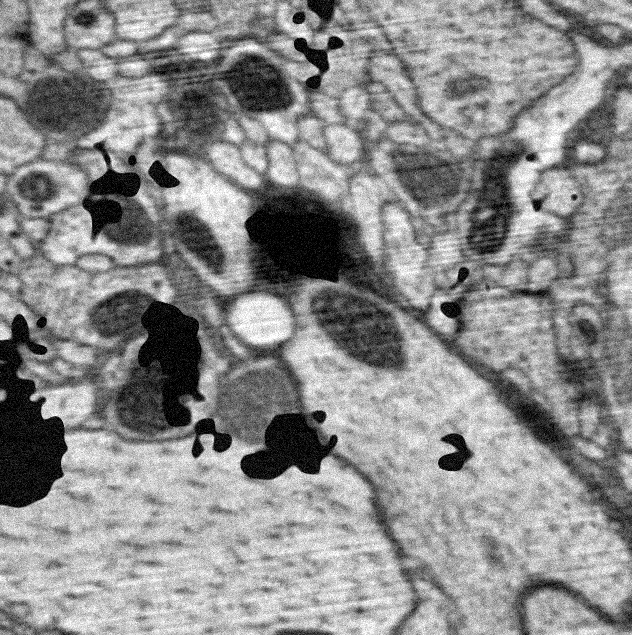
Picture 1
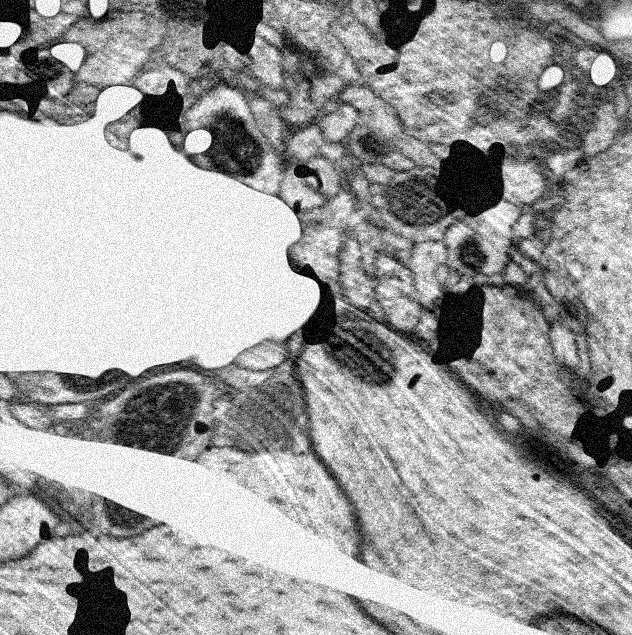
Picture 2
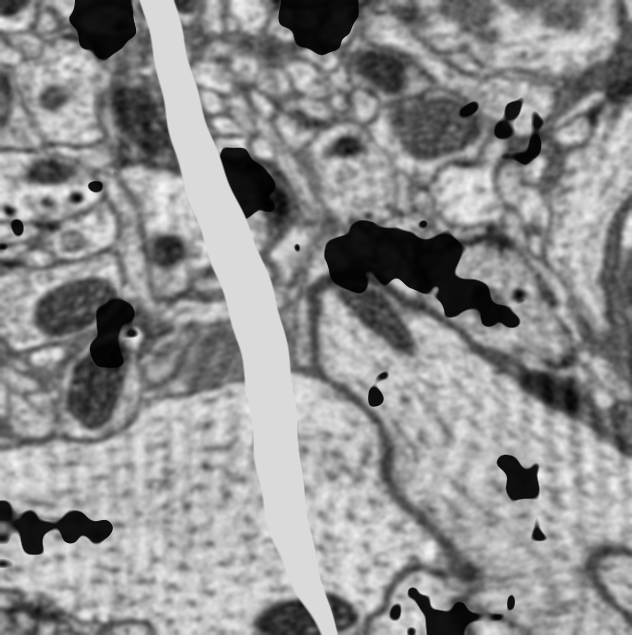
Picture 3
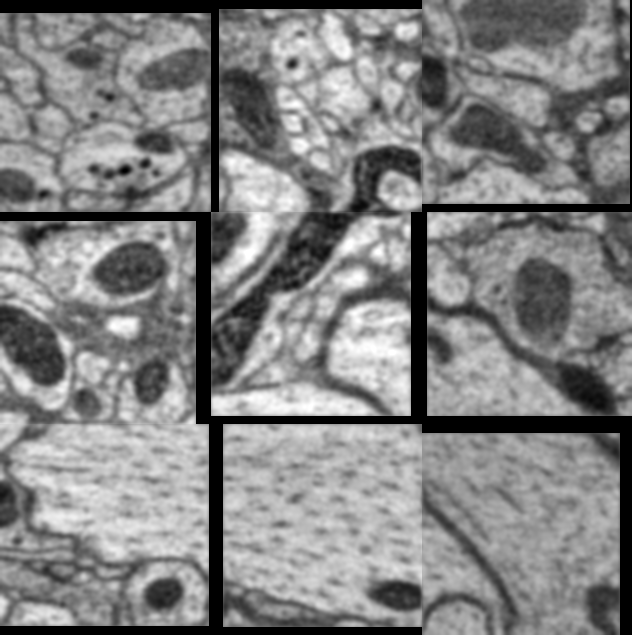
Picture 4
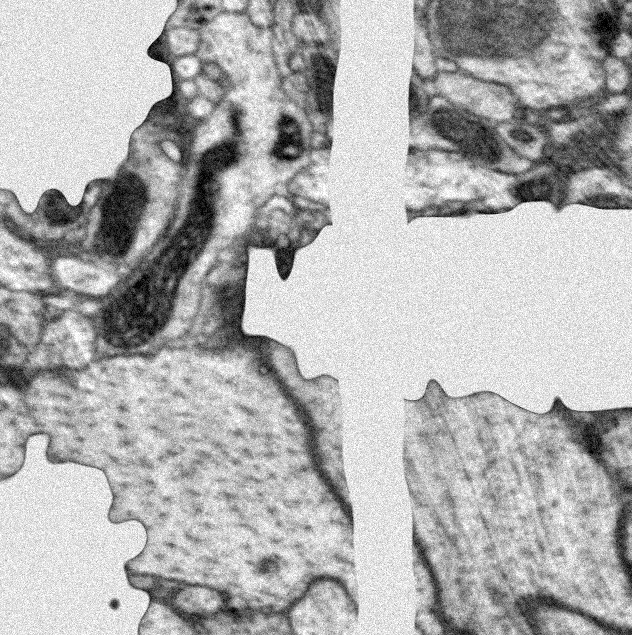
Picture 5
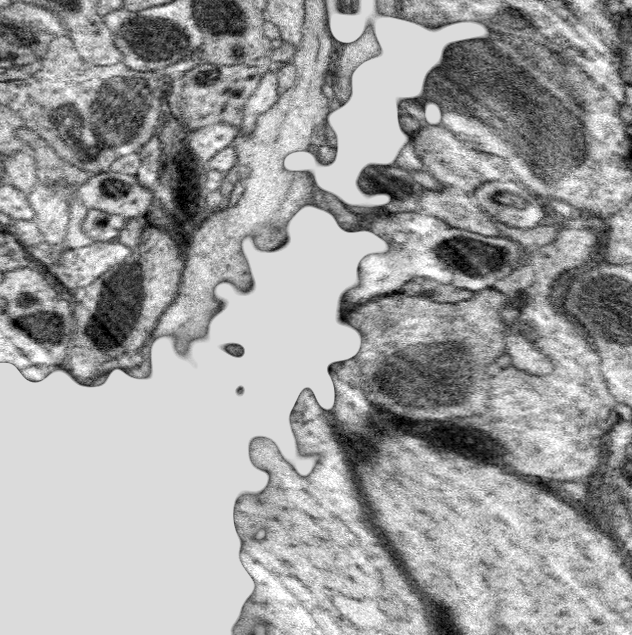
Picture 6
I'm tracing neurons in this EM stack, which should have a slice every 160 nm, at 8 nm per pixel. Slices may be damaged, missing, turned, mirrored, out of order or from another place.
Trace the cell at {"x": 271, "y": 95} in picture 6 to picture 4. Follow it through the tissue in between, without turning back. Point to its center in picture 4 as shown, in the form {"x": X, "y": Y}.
{"x": 342, "y": 46}

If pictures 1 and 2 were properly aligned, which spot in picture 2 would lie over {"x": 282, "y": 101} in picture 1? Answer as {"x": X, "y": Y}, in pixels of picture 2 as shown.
{"x": 260, "y": 150}

